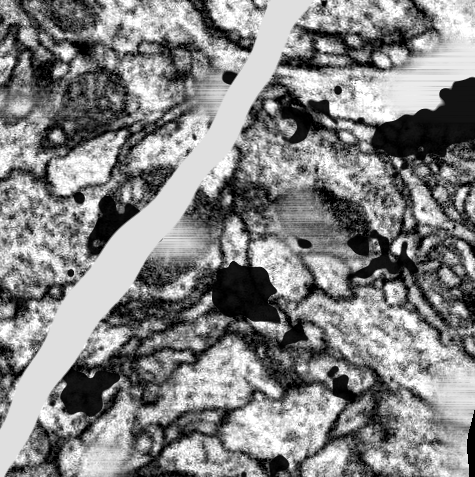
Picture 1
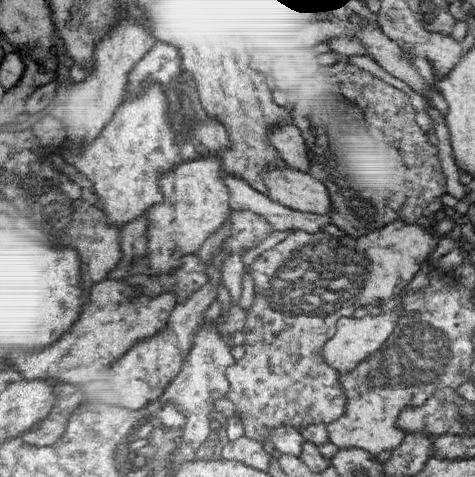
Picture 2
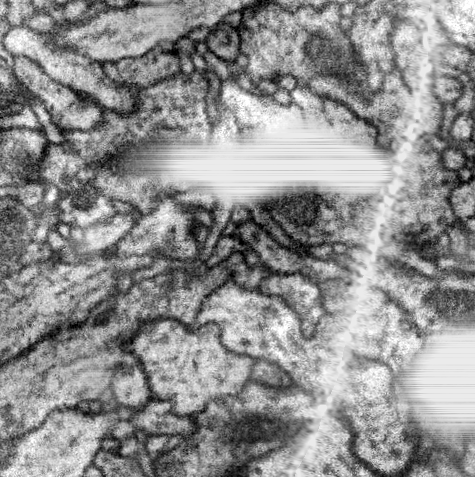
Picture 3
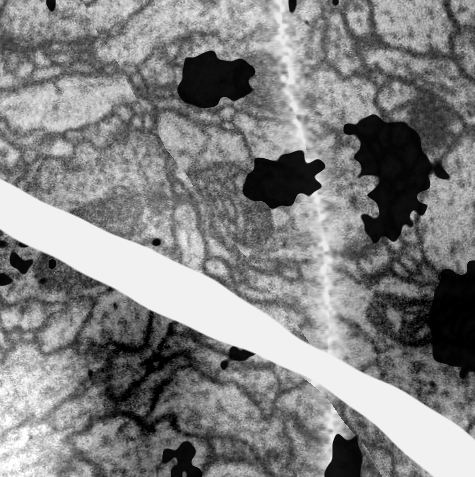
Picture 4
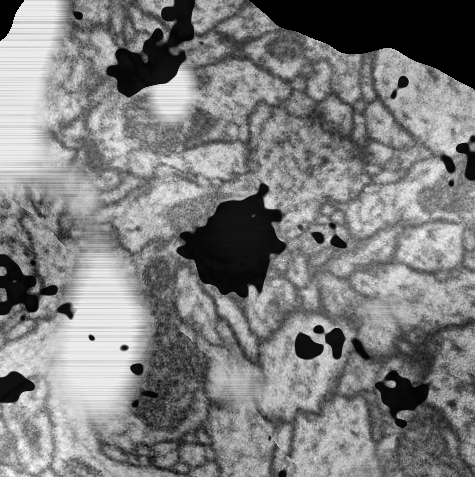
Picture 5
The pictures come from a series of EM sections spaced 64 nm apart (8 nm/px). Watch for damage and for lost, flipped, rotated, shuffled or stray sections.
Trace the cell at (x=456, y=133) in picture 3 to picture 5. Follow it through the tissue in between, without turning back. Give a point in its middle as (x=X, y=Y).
(x=319, y=81)

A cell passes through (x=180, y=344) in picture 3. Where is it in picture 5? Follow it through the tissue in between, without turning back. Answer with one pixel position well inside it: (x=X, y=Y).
(x=337, y=448)

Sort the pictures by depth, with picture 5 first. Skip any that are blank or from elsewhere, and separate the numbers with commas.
5, 2, 1, 4, 3

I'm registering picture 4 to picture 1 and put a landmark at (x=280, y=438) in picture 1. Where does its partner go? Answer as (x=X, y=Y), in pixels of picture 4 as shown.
(x=141, y=468)

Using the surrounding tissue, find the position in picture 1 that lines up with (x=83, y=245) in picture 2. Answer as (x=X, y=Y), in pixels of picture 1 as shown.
(x=207, y=467)

